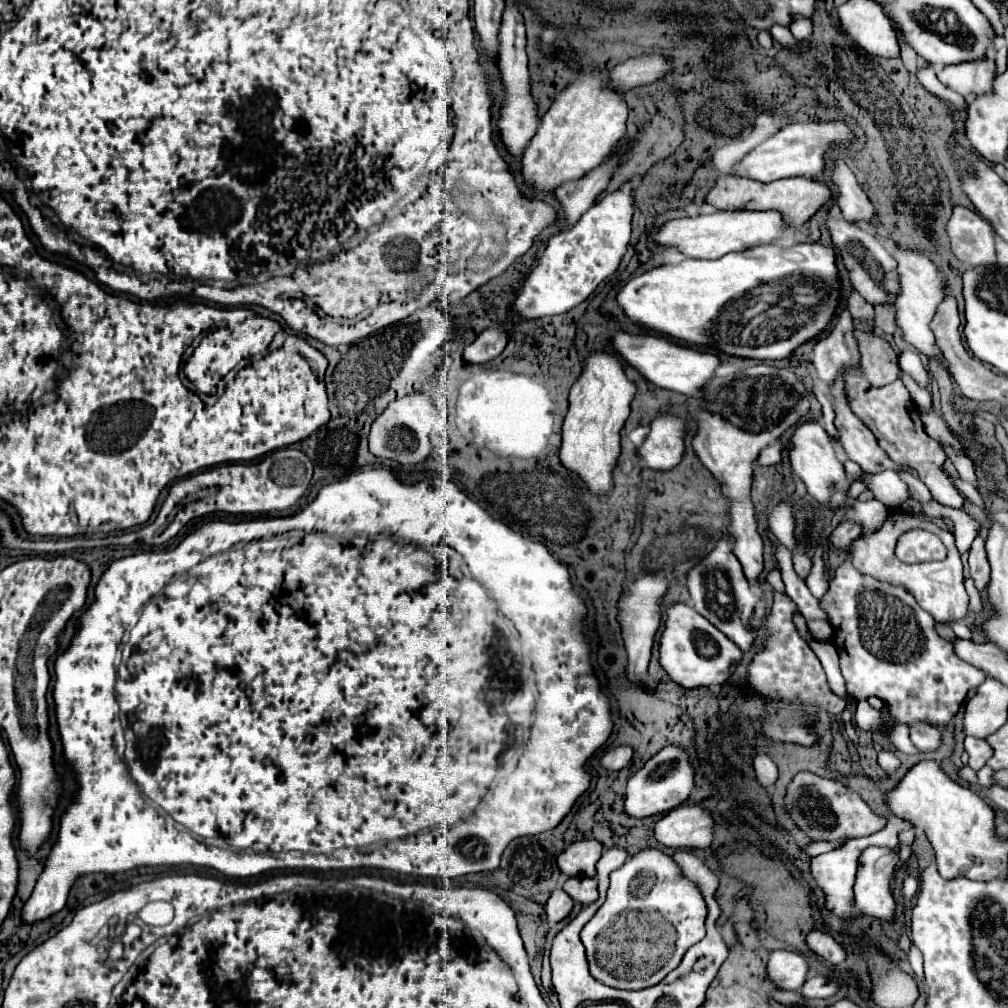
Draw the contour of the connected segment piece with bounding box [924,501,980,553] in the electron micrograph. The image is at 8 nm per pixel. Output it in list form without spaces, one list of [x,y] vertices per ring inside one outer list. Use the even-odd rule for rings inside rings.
[[[932,501],[932,503],[924,505],[924,513],[928,513],[930,517],[942,517],[946,521],[952,521],[956,547],[960,553],[964,553],[972,545],[972,539],[976,539],[976,535],[978,535],[980,523],[976,519],[972,519],[970,515],[966,515],[964,511],[950,509],[950,507],[944,507],[944,505]]]

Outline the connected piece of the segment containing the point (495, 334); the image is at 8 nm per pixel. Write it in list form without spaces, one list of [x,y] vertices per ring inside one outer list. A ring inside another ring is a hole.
[[[498,325],[498,327],[490,327],[486,329],[484,333],[478,335],[478,339],[468,345],[464,349],[464,363],[466,365],[478,365],[478,363],[488,363],[490,359],[498,357],[504,347],[508,343],[508,333],[506,333],[506,327]]]

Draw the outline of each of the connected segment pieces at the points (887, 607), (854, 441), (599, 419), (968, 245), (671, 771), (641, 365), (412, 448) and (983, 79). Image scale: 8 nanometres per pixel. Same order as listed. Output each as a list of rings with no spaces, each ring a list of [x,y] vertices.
[[[850,551],[846,553],[844,563],[834,569],[834,577],[828,583],[828,591],[822,597],[820,607],[826,611],[834,629],[832,641],[840,655],[840,669],[846,679],[848,695],[854,701],[868,699],[871,695],[880,697],[888,707],[890,725],[912,727],[914,723],[930,723],[936,727],[946,727],[960,711],[968,689],[980,685],[986,679],[984,671],[978,671],[978,667],[972,663],[958,659],[952,643],[934,631],[932,615],[918,607],[916,599],[904,587],[862,575],[852,565]]]
[[[838,379],[830,391],[836,399],[836,421],[834,423],[840,431],[840,443],[846,449],[848,457],[856,461],[866,473],[882,473],[886,469],[900,471],[902,465],[896,465],[890,457],[886,457],[886,451],[878,447],[878,441],[874,439],[872,431],[862,423],[860,417],[856,417],[850,411],[848,401],[844,397],[842,379]]]
[[[594,351],[588,355],[580,377],[570,389],[570,409],[562,427],[560,461],[574,471],[592,493],[604,495],[612,489],[612,469],[620,455],[620,429],[630,413],[636,385],[628,381],[618,355]]]
[[[954,207],[952,219],[948,221],[948,235],[952,241],[952,253],[970,267],[994,267],[996,265],[996,249],[994,249],[994,235],[992,227],[986,219],[982,219],[976,211],[966,207]]]
[[[668,745],[652,759],[648,759],[646,765],[630,777],[624,809],[628,815],[638,819],[658,813],[668,813],[674,807],[682,805],[692,791],[694,791],[694,767],[688,759],[688,753],[680,745]]]
[[[620,333],[612,339],[614,349],[620,353],[624,361],[628,361],[632,367],[636,367],[650,383],[670,389],[676,393],[684,395],[698,395],[702,387],[714,377],[714,371],[720,365],[720,357],[712,351],[698,351],[694,347],[674,343],[668,337],[662,335],[630,335],[630,333]]]
[[[414,391],[402,399],[394,399],[392,403],[388,403],[388,407],[372,423],[372,429],[368,435],[370,451],[376,457],[394,459],[394,461],[400,461],[402,465],[424,461],[432,451],[430,437],[428,437],[432,431],[432,425],[434,425],[434,421],[444,417],[446,411],[448,411],[446,399],[444,399],[444,411],[438,411],[436,401],[430,395],[424,395],[418,391]]]
[[[990,51],[990,55],[986,55],[986,59],[982,61],[968,61],[968,63],[960,63],[960,65],[950,65],[944,67],[938,73],[938,79],[958,91],[960,95],[982,95],[988,93],[992,89],[992,81],[994,81],[994,53]]]

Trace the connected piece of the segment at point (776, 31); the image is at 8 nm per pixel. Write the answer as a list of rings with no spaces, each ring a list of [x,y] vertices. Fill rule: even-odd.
[[[776,23],[776,25],[770,27],[770,33],[772,33],[772,37],[774,37],[778,43],[782,43],[784,47],[798,47],[798,41],[792,37],[792,33],[790,33],[788,27]]]

